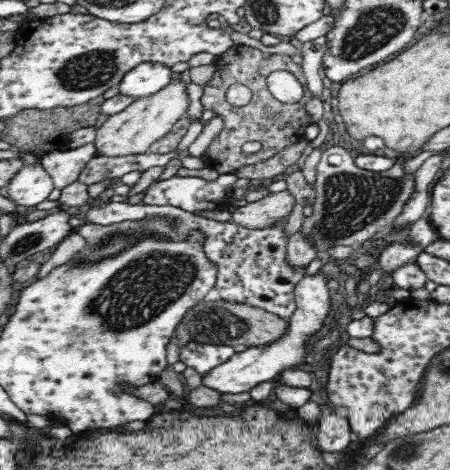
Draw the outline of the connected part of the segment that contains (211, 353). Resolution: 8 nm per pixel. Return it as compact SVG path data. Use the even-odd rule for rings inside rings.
M190 340L182 346L180 362L187 367L193 367L203 376L211 369L230 360L235 354L234 348L225 344L203 344Z

